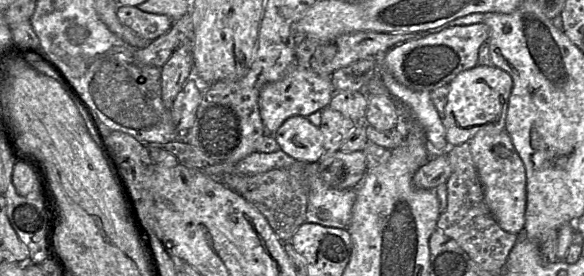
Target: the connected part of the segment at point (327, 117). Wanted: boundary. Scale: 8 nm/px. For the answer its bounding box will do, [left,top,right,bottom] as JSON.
[318,107,357,155]

